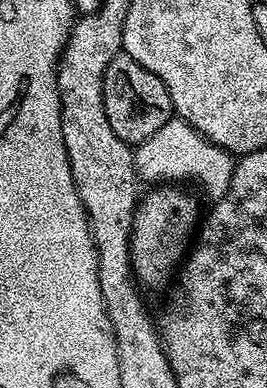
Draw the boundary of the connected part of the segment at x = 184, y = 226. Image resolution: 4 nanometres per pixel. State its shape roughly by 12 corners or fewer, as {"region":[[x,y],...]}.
{"region":[[165,182],[133,211],[129,257],[161,288],[199,228],[196,198]]}

